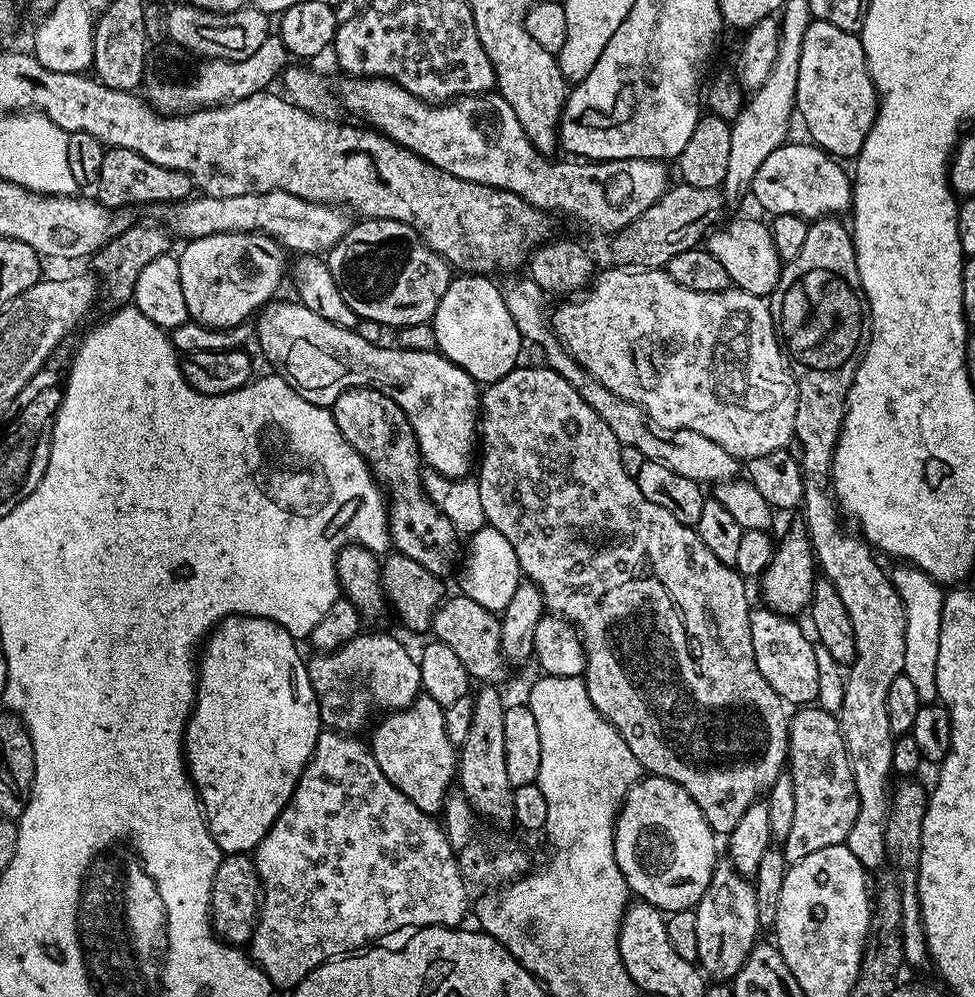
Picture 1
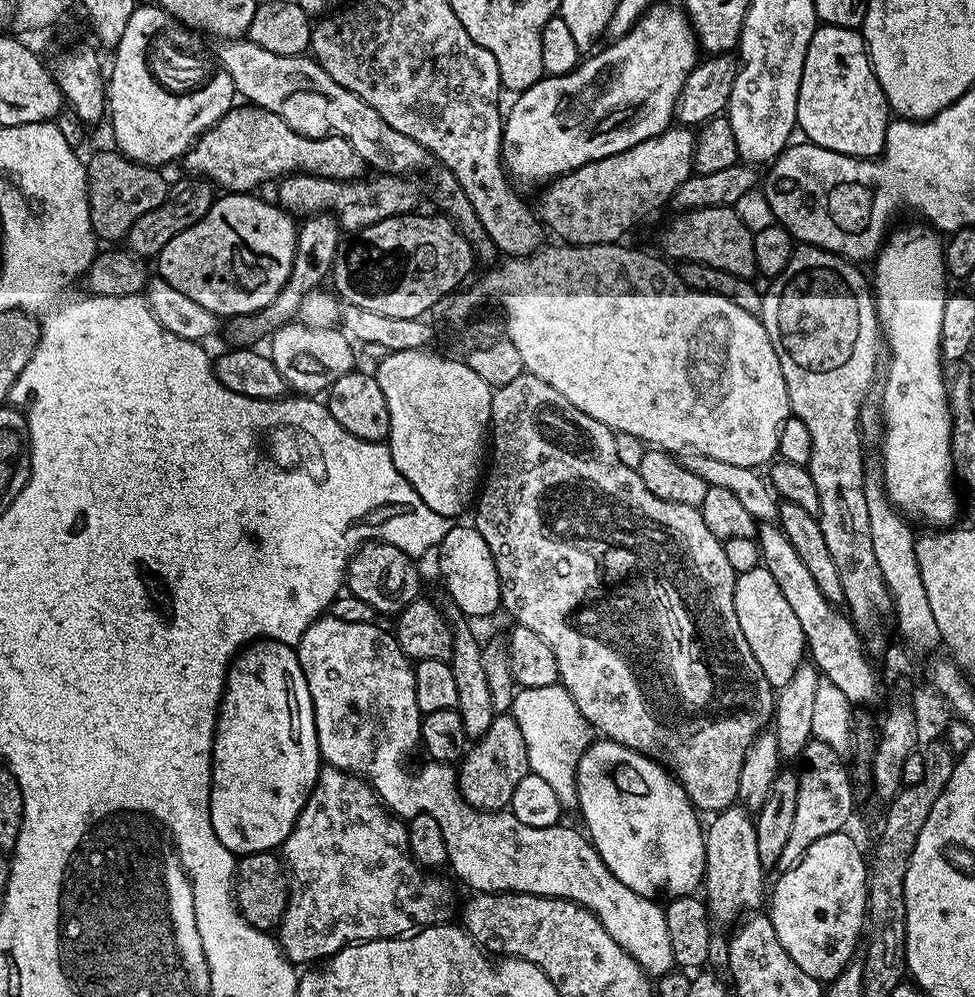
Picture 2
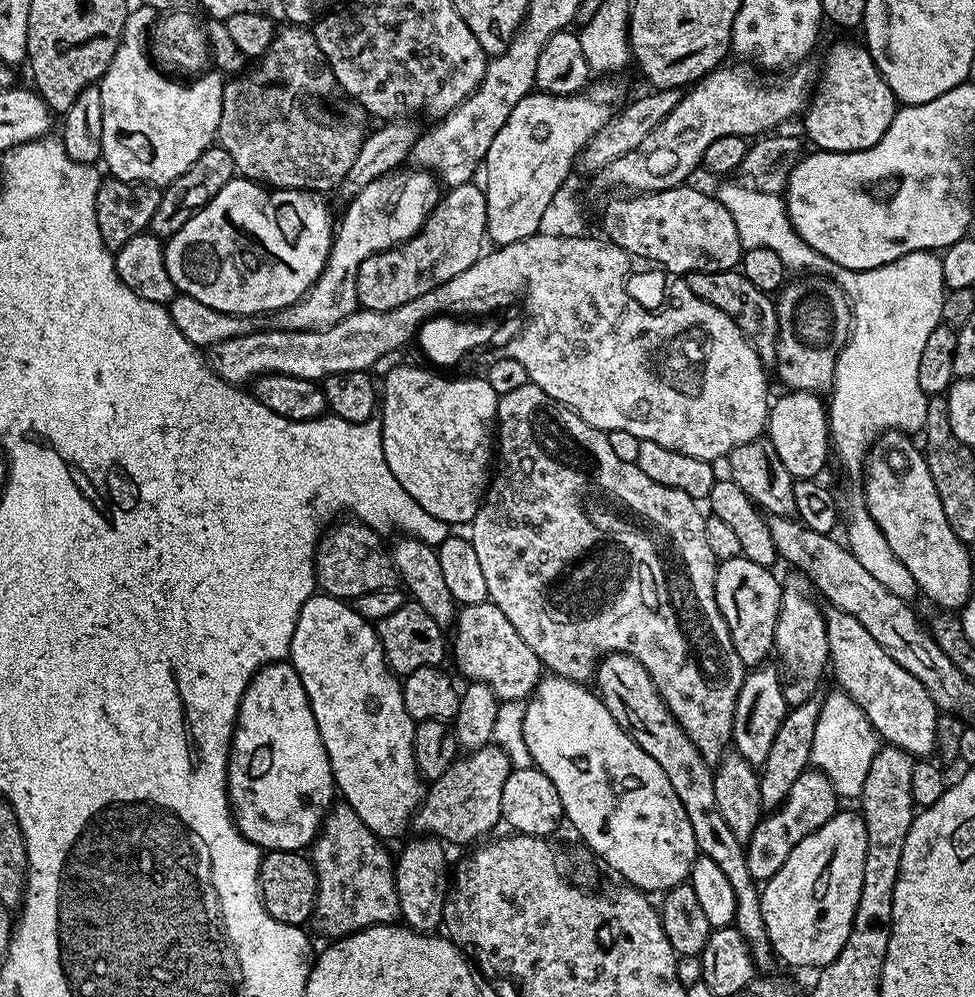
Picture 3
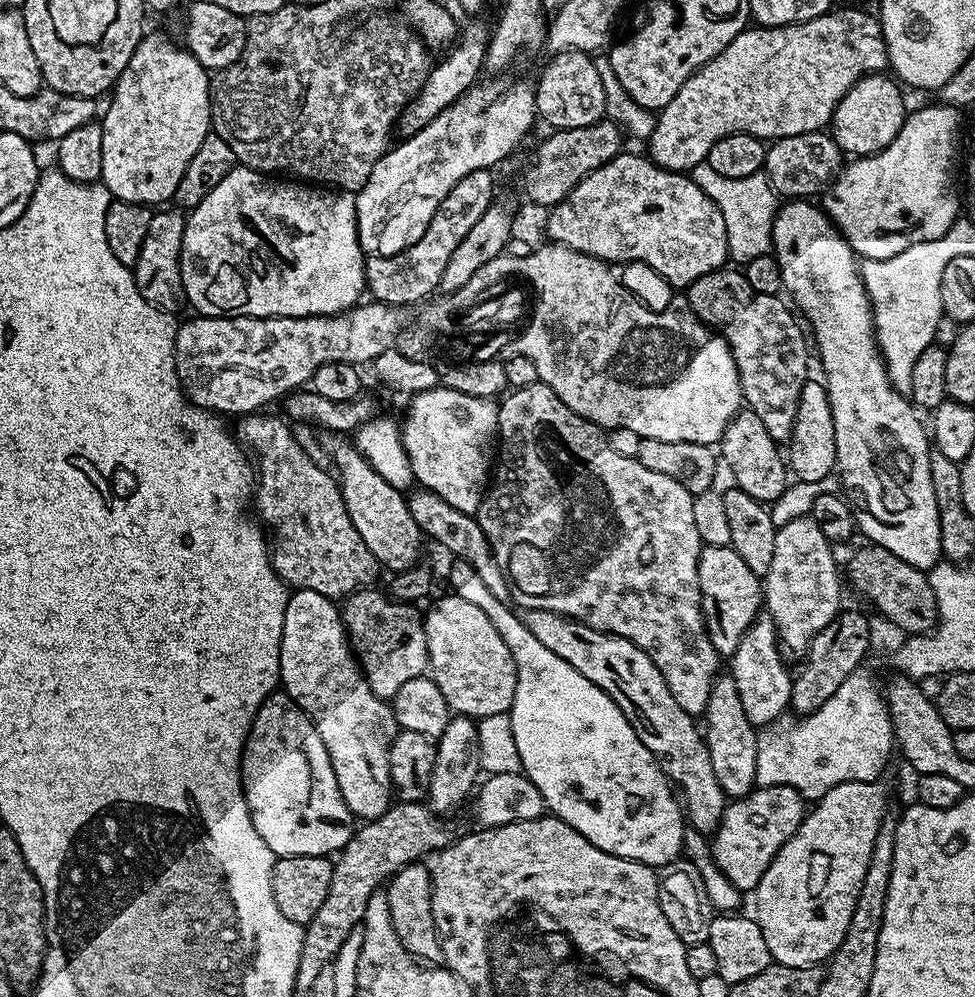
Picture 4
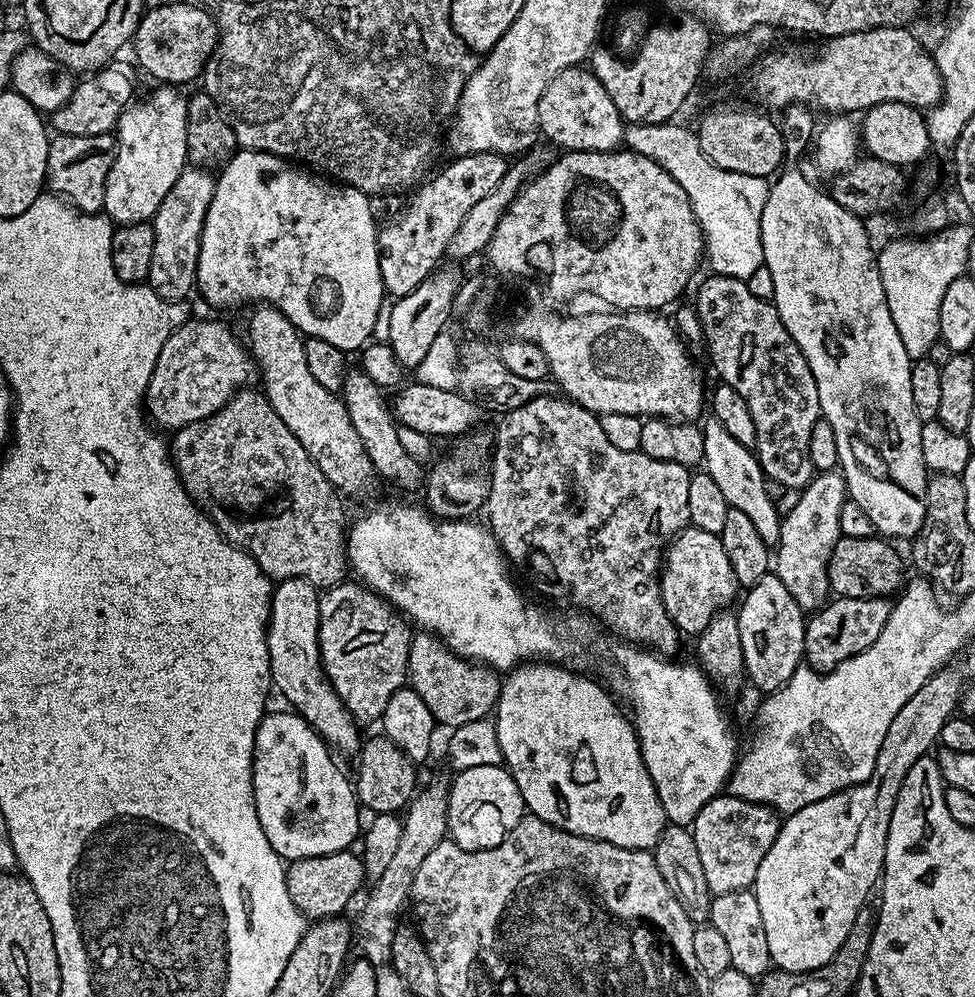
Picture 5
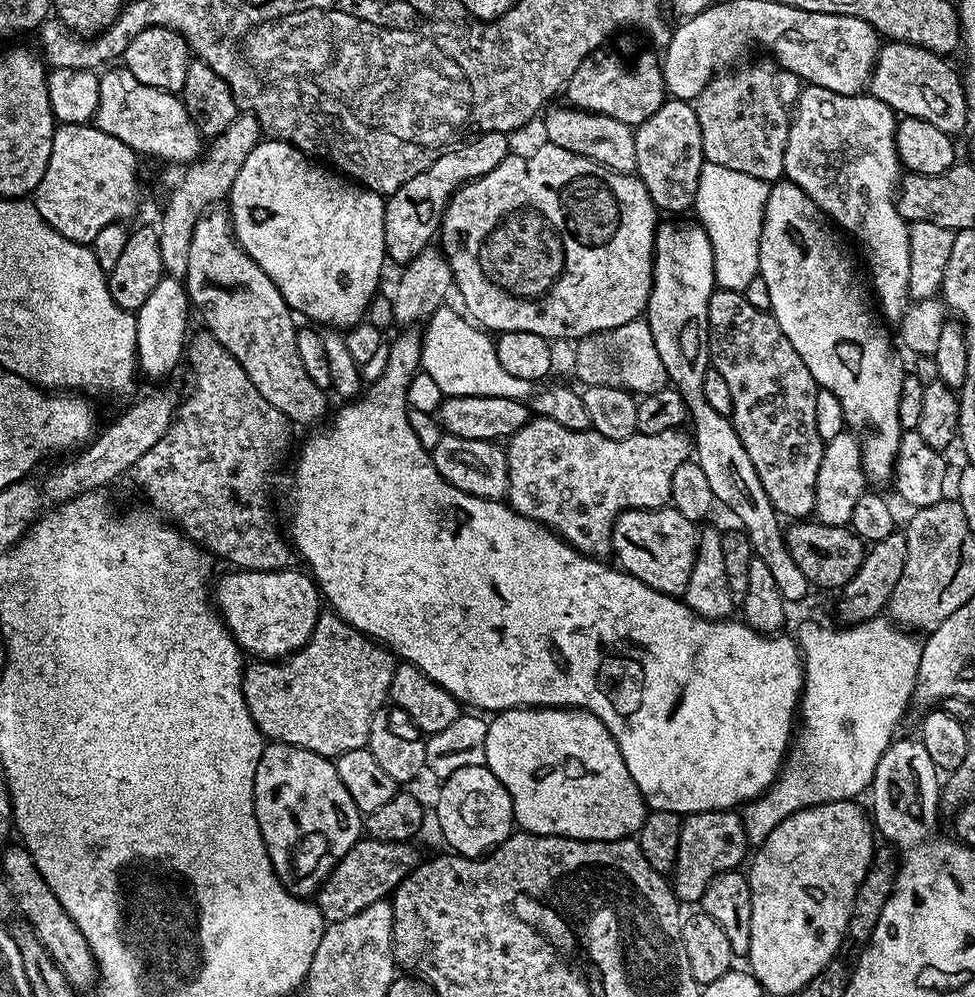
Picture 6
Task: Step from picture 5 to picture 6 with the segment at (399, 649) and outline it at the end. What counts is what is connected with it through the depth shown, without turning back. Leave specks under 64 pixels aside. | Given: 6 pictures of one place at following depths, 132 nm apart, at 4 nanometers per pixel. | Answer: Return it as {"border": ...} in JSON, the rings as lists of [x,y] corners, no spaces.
{"border":[[[324,610],[321,611],[319,618],[316,620],[314,630],[308,635],[308,641],[297,652],[279,660],[260,660],[259,662],[249,663],[244,669],[240,689],[246,698],[246,706],[250,710],[250,718],[254,718],[261,736],[278,744],[293,744],[299,748],[317,752],[320,756],[335,758],[342,755],[346,750],[358,750],[368,746],[370,722],[374,718],[374,714],[380,708],[385,707],[386,701],[389,699],[388,691],[390,690],[390,682],[392,681],[396,665],[397,661],[394,659],[393,653],[389,652],[383,644],[373,640],[372,637],[367,636],[364,632],[359,632],[358,629],[350,626],[335,612]]]}

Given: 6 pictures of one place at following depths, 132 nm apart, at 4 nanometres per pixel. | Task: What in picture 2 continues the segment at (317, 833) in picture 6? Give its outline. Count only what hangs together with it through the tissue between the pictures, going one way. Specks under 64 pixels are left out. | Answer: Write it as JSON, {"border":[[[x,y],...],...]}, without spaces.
{"border":[[[265,638],[241,648],[236,653],[232,663],[228,666],[228,677],[224,683],[224,696],[220,699],[220,714],[216,718],[216,737],[212,739],[210,822],[214,826],[214,834],[218,834],[218,842],[222,842],[222,846],[226,846],[226,850],[230,850],[237,857],[248,856],[252,852],[270,852],[279,849],[290,834],[290,830],[294,830],[298,814],[302,814],[302,810],[314,790],[316,779],[322,767],[318,734],[316,733],[316,723],[314,722],[315,713],[308,683],[302,674],[302,666],[299,658],[296,657],[296,650],[293,645]]]}

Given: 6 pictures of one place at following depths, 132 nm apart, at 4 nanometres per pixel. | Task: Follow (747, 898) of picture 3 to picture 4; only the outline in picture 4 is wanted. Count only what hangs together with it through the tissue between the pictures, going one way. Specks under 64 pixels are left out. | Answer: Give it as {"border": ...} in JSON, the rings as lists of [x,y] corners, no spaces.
{"border":[[[528,610],[523,613],[522,621],[526,630],[534,634],[546,650],[570,662],[578,674],[590,678],[594,686],[598,686],[616,703],[618,710],[626,714],[626,722],[634,726],[638,742],[650,750],[652,759],[678,789],[687,823],[705,834],[715,833],[726,807],[726,797],[722,786],[718,786],[718,777],[714,775],[708,744],[694,717],[674,702],[674,694],[670,694],[666,678],[662,678],[652,659],[624,636],[594,630],[581,620],[571,620],[569,616],[560,616],[557,612]]]}

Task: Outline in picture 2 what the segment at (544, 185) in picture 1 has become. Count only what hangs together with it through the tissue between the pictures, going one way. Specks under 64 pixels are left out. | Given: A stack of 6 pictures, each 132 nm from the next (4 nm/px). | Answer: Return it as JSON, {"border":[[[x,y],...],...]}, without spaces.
{"border":[[[673,126],[646,142],[638,142],[638,146],[630,146],[630,150],[598,158],[556,177],[540,196],[538,216],[543,227],[566,244],[594,246],[623,241],[639,220],[667,205],[678,186],[693,175],[695,145],[696,132],[691,127]]]}

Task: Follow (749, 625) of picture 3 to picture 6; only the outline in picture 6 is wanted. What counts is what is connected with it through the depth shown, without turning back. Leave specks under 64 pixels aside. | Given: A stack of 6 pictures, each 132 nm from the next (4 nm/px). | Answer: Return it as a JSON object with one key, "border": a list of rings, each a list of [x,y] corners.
{"border":[[[671,506],[663,508],[631,508],[617,516],[612,527],[612,552],[615,563],[638,582],[646,582],[667,596],[679,597],[690,578],[696,557],[697,525],[682,518]]]}

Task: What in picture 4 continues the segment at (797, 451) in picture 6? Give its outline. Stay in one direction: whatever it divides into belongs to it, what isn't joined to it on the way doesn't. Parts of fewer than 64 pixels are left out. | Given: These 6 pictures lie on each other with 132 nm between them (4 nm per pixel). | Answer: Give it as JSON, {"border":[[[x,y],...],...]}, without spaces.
{"border":[[[732,266],[698,278],[688,285],[686,295],[686,304],[691,312],[728,343],[738,366],[747,411],[758,414],[770,438],[788,442],[794,430],[803,386],[810,380],[810,344],[804,341],[805,329],[793,309],[787,303],[784,305],[779,295],[758,294],[758,290],[746,282],[743,271],[736,269],[735,272]]]}

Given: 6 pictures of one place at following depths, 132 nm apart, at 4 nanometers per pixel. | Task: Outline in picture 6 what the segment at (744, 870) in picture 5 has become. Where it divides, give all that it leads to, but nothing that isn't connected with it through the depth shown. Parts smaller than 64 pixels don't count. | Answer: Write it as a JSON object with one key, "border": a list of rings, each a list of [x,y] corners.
{"border":[[[739,811],[693,812],[685,815],[680,825],[674,875],[670,880],[676,899],[685,905],[699,905],[708,883],[718,874],[739,869],[744,855],[745,860],[749,855],[748,851],[750,852],[750,845],[740,821]]]}

